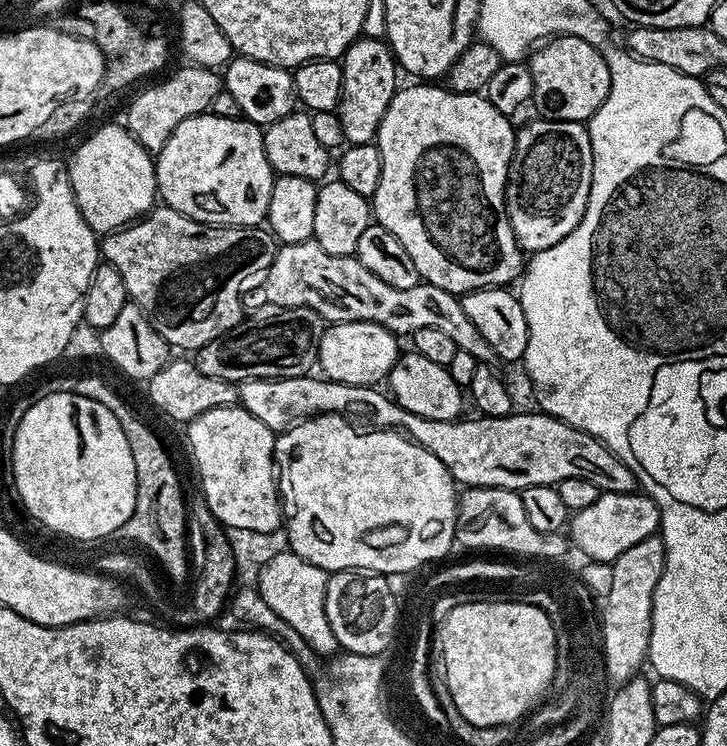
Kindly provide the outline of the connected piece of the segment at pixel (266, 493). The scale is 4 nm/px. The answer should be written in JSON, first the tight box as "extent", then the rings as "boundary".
{"extent":[187,408,282,534],"boundary":[[[215,408],[187,421],[188,444],[200,471],[203,503],[225,529],[256,530],[270,534],[282,528],[280,492],[276,489],[278,465],[274,459],[276,436],[245,408]]]}

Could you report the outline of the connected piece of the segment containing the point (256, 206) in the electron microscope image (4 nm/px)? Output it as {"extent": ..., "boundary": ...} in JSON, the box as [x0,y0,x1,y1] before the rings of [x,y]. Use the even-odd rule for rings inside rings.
{"extent":[155,114,274,228],"boundary":[[[211,114],[186,118],[178,125],[178,130],[170,134],[155,161],[158,196],[167,207],[178,210],[199,224],[250,228],[265,223],[274,173],[266,158],[261,125],[243,118],[231,120]]]}

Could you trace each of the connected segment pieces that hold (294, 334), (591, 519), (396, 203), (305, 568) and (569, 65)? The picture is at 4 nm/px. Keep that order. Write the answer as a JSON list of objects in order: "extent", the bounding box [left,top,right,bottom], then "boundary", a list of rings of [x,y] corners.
[{"extent":[195,308,326,382],"boundary":[[[281,308],[265,320],[248,320],[231,332],[206,342],[195,353],[196,369],[210,378],[243,382],[245,380],[277,380],[303,376],[317,363],[318,346],[326,321],[309,308]]]},{"extent":[566,491,660,564],"boundary":[[[643,491],[601,492],[586,510],[571,513],[566,532],[573,549],[580,551],[589,561],[611,564],[630,546],[642,542],[642,538],[657,535],[660,527],[660,508]]]},{"extent":[370,82,526,294],"boundary":[[[412,82],[409,88],[401,87],[394,94],[394,98],[390,102],[390,106],[386,106],[386,114],[382,114],[382,122],[378,126],[378,134],[374,141],[376,148],[382,154],[382,178],[378,178],[378,190],[370,198],[370,212],[374,217],[375,223],[381,224],[386,230],[390,230],[390,234],[394,234],[394,238],[398,238],[398,242],[402,242],[402,246],[410,254],[411,260],[414,262],[414,266],[418,266],[418,274],[420,275],[421,281],[425,284],[433,284],[438,286],[442,290],[447,292],[454,292],[457,294],[463,294],[466,292],[473,292],[479,288],[499,288],[501,286],[511,285],[511,280],[515,281],[517,277],[521,275],[522,269],[526,264],[526,256],[522,251],[520,244],[516,240],[515,234],[512,232],[512,227],[508,221],[508,211],[504,205],[504,191],[508,185],[508,167],[512,161],[512,155],[514,154],[514,146],[516,145],[516,133],[517,129],[512,128],[513,121],[509,117],[503,116],[498,110],[494,110],[494,106],[489,102],[487,95],[477,94],[474,92],[453,92],[447,87],[441,86],[436,82]]]},{"extent":[256,550,339,656],"boundary":[[[291,550],[274,556],[263,565],[256,585],[264,602],[284,618],[319,656],[332,656],[339,651],[337,636],[330,629],[325,612],[325,592],[329,573],[316,567]]]},{"extent":[527,36,610,122],"boundary":[[[557,36],[541,43],[527,61],[534,90],[531,103],[549,120],[587,122],[602,106],[610,90],[610,70],[602,54],[577,36]]]}]

